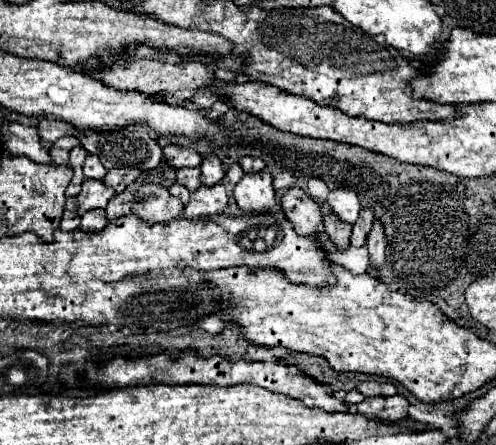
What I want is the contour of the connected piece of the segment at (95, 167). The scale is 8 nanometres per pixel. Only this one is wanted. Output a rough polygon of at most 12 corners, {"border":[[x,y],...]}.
{"border":[[88,155],[84,163],[86,179],[102,179],[106,169],[96,159]]}

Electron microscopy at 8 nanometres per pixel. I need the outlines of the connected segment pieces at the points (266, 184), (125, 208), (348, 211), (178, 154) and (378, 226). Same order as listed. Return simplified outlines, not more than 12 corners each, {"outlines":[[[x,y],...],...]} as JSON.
{"outlines":[[[246,173],[234,199],[246,213],[276,205],[272,175]],[[132,183],[112,197],[106,217],[132,213],[154,225],[182,217],[166,187]],[[334,189],[328,195],[330,209],[354,223],[360,213],[358,195],[352,189]],[[164,147],[164,159],[176,169],[198,167],[194,149]],[[374,221],[366,247],[376,267],[384,265],[386,235],[380,221]]]}

